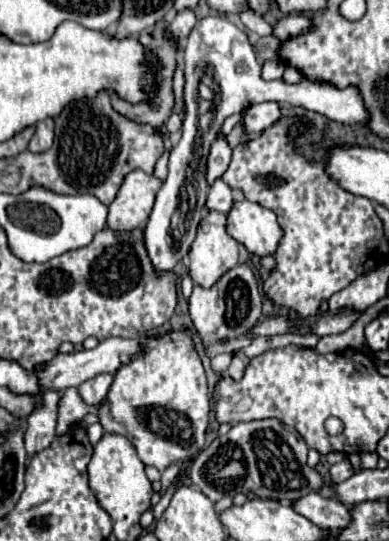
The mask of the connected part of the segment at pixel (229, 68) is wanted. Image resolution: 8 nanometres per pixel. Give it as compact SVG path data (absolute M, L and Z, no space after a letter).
M206 16L198 20L188 34L188 44L184 48L184 78L186 112L182 120L182 138L170 150L168 178L156 194L152 214L144 228L146 248L156 270L172 270L188 254L194 242L196 228L200 224L200 210L204 208L208 194L208 150L220 132L222 122L230 114L244 112L248 106L258 102L278 100L282 112L286 112L290 106L302 106L348 126L366 126L370 122L370 114L356 86L346 86L340 90L328 82L312 82L308 78L302 78L298 84L286 84L284 80L262 80L260 64L246 32L224 16Z

